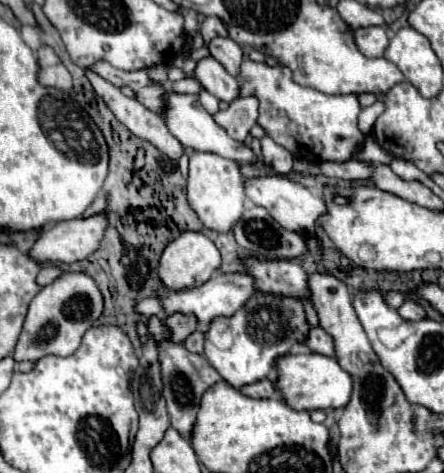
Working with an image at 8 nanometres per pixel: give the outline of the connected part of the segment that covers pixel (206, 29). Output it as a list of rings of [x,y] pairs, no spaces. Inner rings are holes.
[[[205,17],[201,23],[201,35],[205,43],[209,43],[213,37],[227,37],[227,29],[219,17]]]

